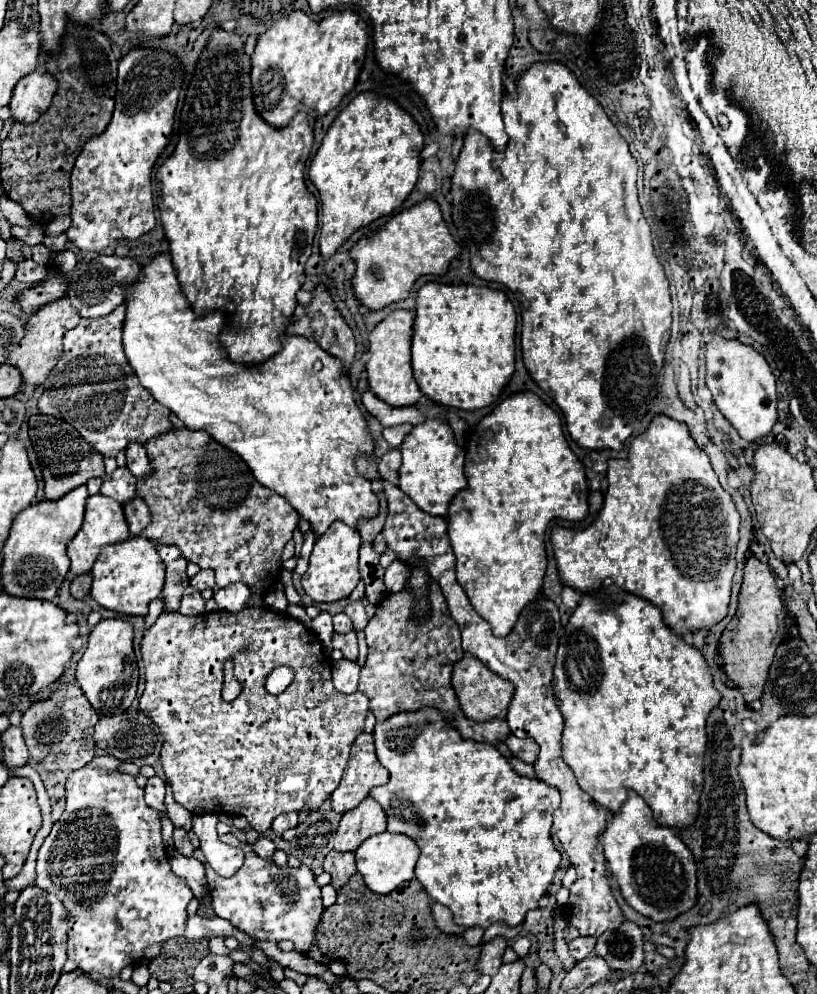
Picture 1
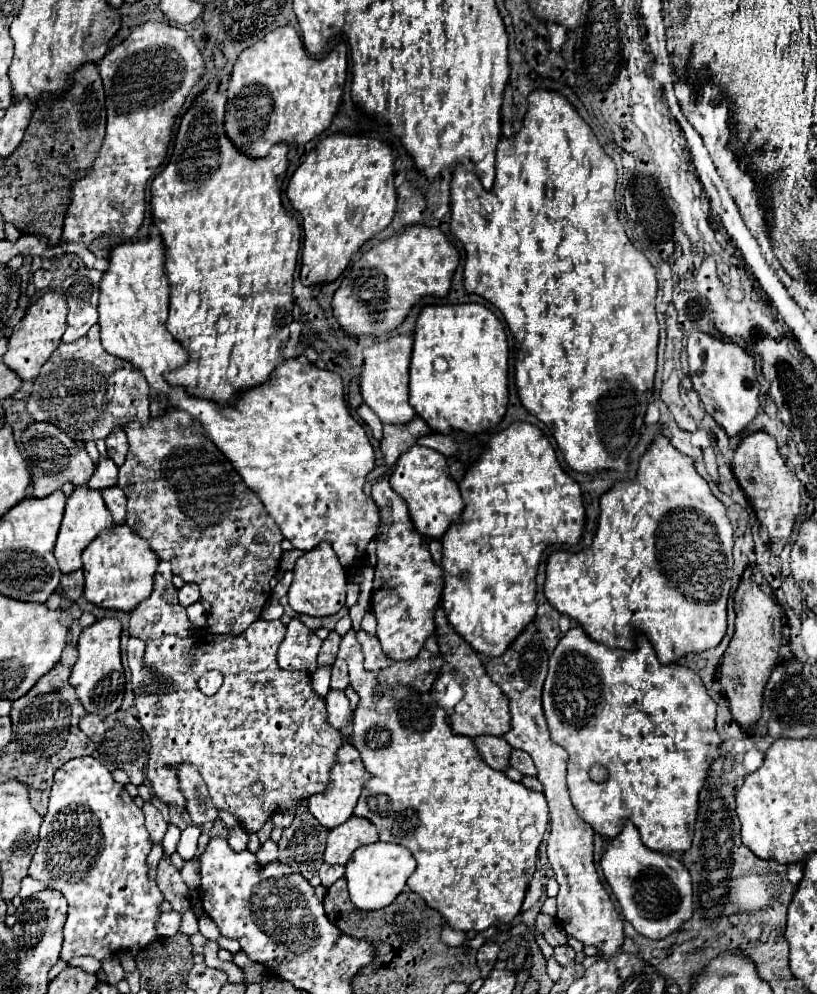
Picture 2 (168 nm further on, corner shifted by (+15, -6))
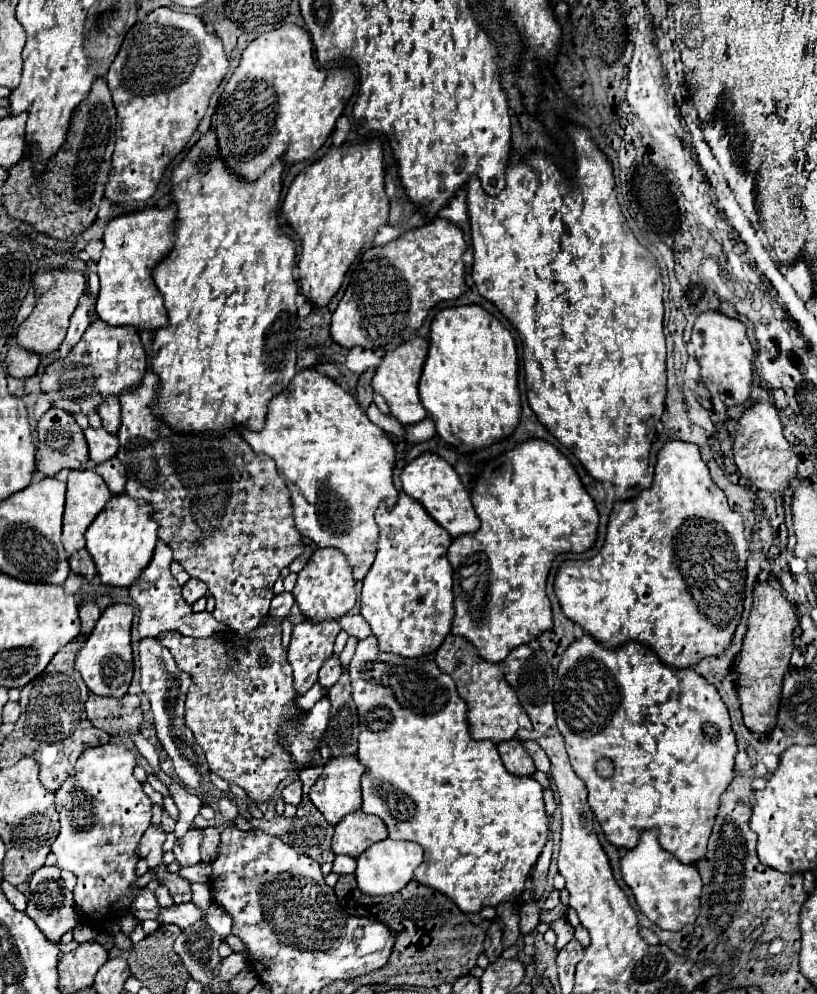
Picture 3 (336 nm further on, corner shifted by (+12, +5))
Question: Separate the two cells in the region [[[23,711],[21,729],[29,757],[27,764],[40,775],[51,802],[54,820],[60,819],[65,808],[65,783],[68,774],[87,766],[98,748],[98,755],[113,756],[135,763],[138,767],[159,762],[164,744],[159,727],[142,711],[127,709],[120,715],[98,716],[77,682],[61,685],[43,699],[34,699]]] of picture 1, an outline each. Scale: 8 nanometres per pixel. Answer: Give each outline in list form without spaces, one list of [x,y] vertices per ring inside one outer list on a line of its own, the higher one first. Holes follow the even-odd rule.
[[[77,682],[63,684],[50,696],[34,699],[31,704],[23,711],[21,720],[21,729],[29,751],[27,764],[40,775],[50,797],[51,816],[58,820],[65,808],[68,774],[87,766],[94,757],[96,743],[93,734],[99,716]]]
[[[127,709],[120,715],[99,716],[94,730],[94,741],[98,755],[113,756],[123,761],[135,763],[138,767],[154,766],[159,762],[160,752],[164,744],[159,727],[142,711]]]

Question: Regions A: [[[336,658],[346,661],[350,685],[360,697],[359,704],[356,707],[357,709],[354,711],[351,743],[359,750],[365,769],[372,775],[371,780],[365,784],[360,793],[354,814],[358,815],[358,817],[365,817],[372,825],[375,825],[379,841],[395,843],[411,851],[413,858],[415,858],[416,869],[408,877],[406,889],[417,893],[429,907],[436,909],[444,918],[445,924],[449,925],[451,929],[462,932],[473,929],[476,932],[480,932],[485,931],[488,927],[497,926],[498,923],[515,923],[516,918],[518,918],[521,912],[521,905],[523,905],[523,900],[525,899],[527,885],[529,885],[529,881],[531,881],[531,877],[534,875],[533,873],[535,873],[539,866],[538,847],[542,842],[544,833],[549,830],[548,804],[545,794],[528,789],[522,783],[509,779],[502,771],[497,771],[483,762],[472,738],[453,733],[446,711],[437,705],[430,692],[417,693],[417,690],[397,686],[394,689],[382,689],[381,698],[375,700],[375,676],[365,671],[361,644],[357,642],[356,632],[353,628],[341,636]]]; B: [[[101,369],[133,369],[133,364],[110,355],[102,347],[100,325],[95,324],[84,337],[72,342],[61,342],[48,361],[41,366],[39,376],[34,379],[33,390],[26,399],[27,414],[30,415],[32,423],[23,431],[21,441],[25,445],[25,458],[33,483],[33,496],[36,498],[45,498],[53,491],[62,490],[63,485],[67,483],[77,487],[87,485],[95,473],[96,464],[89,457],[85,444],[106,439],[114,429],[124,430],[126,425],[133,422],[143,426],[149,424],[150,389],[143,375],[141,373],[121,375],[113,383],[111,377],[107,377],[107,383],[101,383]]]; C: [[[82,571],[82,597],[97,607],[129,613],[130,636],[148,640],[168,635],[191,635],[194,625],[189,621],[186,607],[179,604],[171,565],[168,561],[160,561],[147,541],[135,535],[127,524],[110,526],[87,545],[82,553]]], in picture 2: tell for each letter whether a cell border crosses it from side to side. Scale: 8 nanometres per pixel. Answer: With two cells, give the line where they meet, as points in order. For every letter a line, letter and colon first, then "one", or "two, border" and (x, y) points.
A: one
B: two, border (32, 422), (50, 422), (58, 426), (74, 440), (84, 444)
C: two, border (160, 561), (153, 575), (153, 583), (149, 595), (129, 613)

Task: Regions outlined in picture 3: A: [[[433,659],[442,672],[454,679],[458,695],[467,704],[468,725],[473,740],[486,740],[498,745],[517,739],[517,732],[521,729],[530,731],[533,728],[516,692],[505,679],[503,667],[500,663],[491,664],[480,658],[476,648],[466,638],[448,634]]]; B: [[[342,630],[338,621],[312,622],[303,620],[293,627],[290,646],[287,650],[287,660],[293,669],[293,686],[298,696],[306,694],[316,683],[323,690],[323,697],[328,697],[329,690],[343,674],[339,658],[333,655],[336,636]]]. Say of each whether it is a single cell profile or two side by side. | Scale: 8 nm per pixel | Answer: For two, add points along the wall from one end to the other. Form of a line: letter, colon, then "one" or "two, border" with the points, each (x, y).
A: one
B: two, border (332, 655), (320, 666), (317, 682)

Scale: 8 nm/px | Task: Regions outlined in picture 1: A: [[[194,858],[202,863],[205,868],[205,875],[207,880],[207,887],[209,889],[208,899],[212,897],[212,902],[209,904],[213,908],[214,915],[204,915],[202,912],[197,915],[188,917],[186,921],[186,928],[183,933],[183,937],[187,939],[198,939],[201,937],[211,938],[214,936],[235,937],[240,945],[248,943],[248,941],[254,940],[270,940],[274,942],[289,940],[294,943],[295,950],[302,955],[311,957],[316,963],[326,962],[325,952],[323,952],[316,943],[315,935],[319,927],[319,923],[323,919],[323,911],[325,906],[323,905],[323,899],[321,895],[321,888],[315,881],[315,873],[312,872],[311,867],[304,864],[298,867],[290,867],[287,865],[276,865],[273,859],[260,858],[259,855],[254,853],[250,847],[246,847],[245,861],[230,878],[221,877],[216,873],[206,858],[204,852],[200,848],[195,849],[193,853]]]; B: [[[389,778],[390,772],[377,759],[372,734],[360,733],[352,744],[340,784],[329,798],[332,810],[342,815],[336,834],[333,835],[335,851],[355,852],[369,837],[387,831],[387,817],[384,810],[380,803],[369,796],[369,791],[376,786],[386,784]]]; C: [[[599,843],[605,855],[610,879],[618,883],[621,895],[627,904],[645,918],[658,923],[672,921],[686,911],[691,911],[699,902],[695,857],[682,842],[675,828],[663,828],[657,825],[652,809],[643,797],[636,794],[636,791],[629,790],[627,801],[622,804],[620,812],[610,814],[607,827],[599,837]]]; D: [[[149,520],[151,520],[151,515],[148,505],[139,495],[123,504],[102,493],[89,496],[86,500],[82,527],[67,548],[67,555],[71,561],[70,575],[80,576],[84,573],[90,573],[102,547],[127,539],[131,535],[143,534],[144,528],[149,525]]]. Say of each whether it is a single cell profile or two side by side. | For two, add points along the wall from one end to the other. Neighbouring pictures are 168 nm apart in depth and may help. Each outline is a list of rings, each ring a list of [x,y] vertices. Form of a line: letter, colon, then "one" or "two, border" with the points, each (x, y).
A: two, border (214, 915), (227, 920), (241, 930), (249, 940)
B: two, border (368, 796), (356, 806), (341, 814)
C: one
D: two, border (123, 504), (123, 516), (131, 534)

